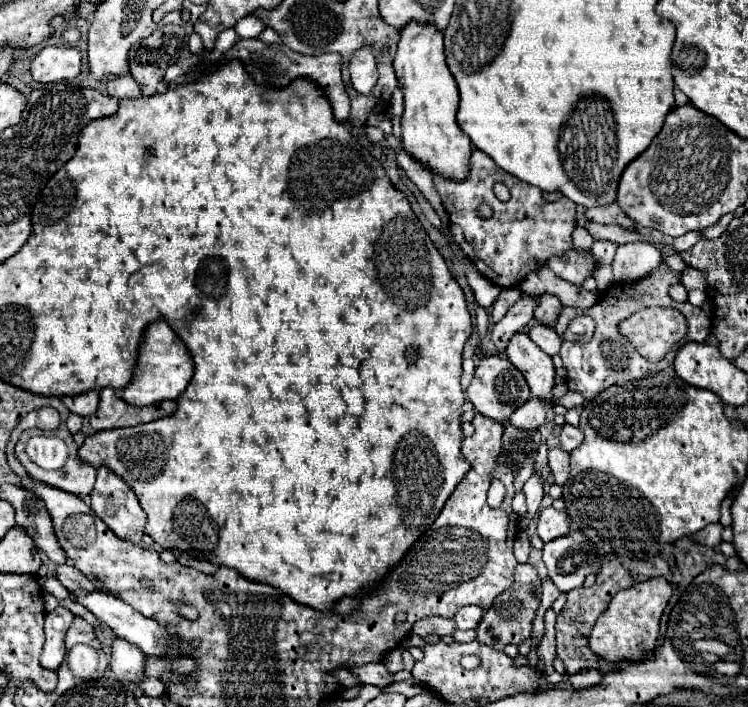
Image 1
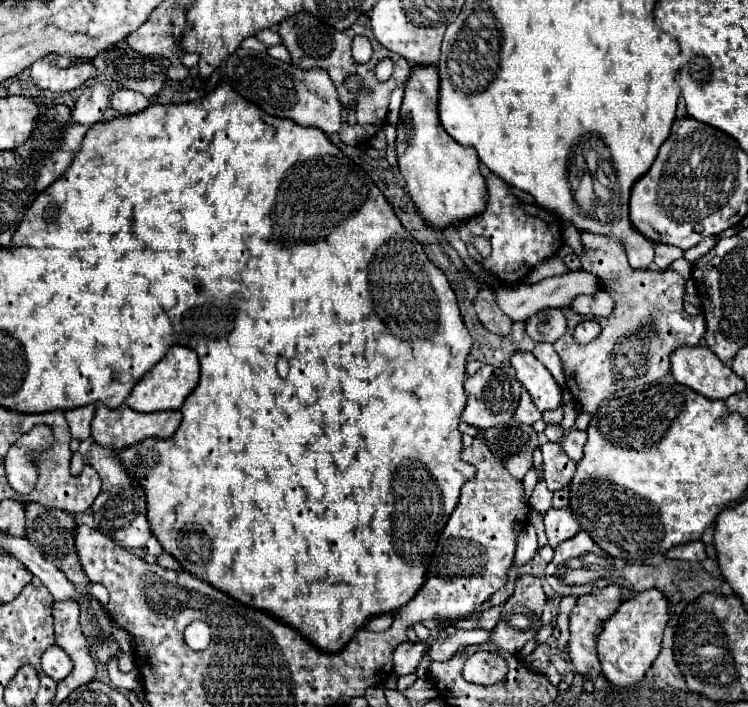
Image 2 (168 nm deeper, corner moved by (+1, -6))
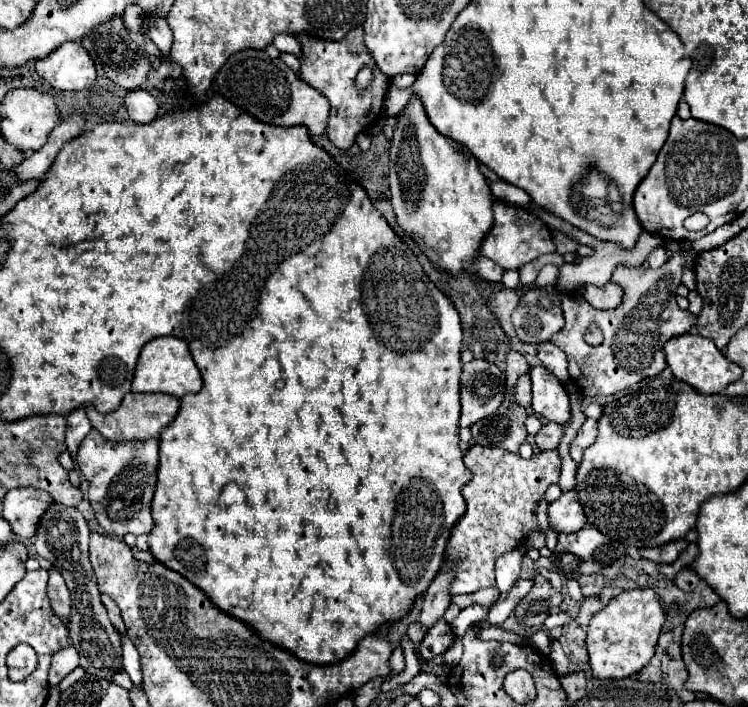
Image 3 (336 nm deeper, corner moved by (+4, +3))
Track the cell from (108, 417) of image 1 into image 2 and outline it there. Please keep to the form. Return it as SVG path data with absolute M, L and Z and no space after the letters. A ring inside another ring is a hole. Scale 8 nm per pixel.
M98 402L96 404L96 414L94 414L94 420L92 420L92 438L94 438L94 442L98 442L98 444L102 444L106 448L122 450L122 448L138 444L138 442L142 442L146 438L158 438L158 440L170 438L178 430L180 420L182 420L180 410L144 414L144 412L136 412L136 410L128 408L126 404L122 404L116 410L110 410L102 402Z

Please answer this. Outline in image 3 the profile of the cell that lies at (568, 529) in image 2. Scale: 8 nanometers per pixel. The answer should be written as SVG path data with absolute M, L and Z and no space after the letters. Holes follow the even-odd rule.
M567 491L557 501L549 503L547 517L557 533L575 533L585 525L585 513L575 491Z

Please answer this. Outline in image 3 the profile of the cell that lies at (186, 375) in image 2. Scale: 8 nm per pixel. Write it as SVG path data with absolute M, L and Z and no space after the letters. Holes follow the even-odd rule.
M157 337L153 341L149 341L137 361L137 369L135 369L135 377L133 377L133 385L131 391L135 393L165 393L165 395L173 395L173 397L183 397L187 393L197 393L201 389L201 373L191 357L189 345L183 339L177 337Z

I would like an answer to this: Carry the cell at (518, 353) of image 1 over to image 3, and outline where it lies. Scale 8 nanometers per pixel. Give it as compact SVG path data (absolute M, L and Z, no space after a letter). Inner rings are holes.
M533 365L529 369L529 375L533 383L533 411L549 421L567 425L571 411L569 411L569 397L563 385L555 379L553 373L549 373L541 365Z

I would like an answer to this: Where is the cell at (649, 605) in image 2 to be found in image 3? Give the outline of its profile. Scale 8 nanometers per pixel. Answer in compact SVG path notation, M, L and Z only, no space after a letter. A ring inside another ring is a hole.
M653 589L623 591L609 601L605 609L595 613L587 631L587 651L593 677L623 679L639 673L655 653L655 645L665 621L659 595Z

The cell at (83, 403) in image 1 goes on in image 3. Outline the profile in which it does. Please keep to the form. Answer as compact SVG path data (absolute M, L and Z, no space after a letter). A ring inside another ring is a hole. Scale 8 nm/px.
M79 407L67 415L67 439L65 439L65 443L67 443L67 449L69 449L73 459L77 455L81 441L87 437L89 431L91 431L91 421L87 419L83 407Z

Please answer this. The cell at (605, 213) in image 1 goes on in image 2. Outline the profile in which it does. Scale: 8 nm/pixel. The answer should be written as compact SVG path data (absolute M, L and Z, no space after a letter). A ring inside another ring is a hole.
M582 234L582 246L584 246L584 256L580 258L582 268L584 270L592 270L594 274L598 274L604 282L604 286L612 286L612 290L608 290L614 296L614 312L608 318L596 318L596 322L600 324L602 332L596 340L588 342L588 344L578 344L572 334L574 328L588 320L588 316L582 316L570 308L564 310L566 320L568 320L568 330L566 334L554 342L554 348L562 360L564 372L566 372L566 382L570 392L574 394L574 398L580 402L582 412L596 412L596 408L614 396L614 392L618 390L636 390L642 388L646 384L656 382L658 378L666 376L670 372L670 352L676 350L678 346L696 346L700 342L700 338L704 336L706 330L706 320L704 316L690 316L684 312L682 302L684 302L684 286L686 280L674 272L674 270L634 270L628 264L626 252L622 250L622 246L618 246L612 238L598 238L594 234Z

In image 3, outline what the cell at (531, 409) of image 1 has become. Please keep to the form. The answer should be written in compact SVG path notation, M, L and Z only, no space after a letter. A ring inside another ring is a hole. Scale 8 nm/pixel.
M521 375L517 379L517 385L515 385L515 401L517 405L529 409L531 407L531 381L529 381L529 375Z

